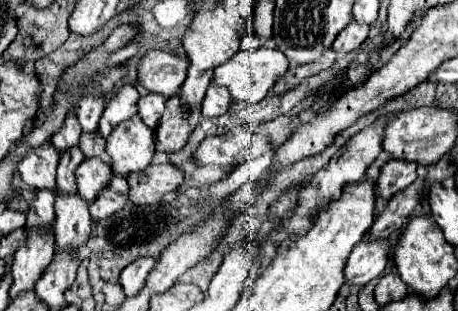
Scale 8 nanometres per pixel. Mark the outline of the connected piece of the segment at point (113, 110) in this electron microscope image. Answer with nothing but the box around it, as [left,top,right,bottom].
[99,85,139,139]

